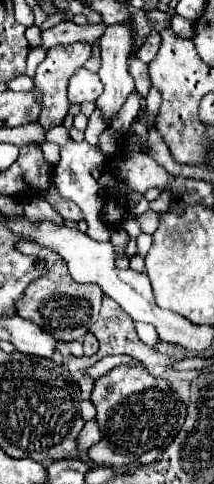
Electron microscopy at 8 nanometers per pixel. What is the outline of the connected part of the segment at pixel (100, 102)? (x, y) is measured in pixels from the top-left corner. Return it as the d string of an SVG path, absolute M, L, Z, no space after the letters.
M128 24L108 26L102 38L98 40L102 66L98 76L104 84L104 92L96 100L96 106L102 110L106 122L120 110L126 98L134 92L134 78L128 72L130 52L132 52L132 34Z

